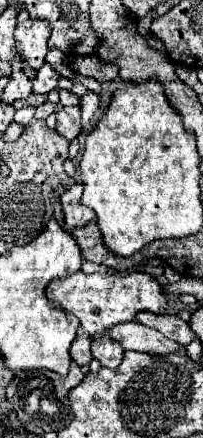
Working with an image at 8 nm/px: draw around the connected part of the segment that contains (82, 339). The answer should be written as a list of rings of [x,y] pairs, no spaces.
[[[81,333],[75,337],[75,341],[71,343],[71,359],[77,363],[77,365],[89,365],[89,361],[93,359],[91,357],[91,337],[87,333]]]

